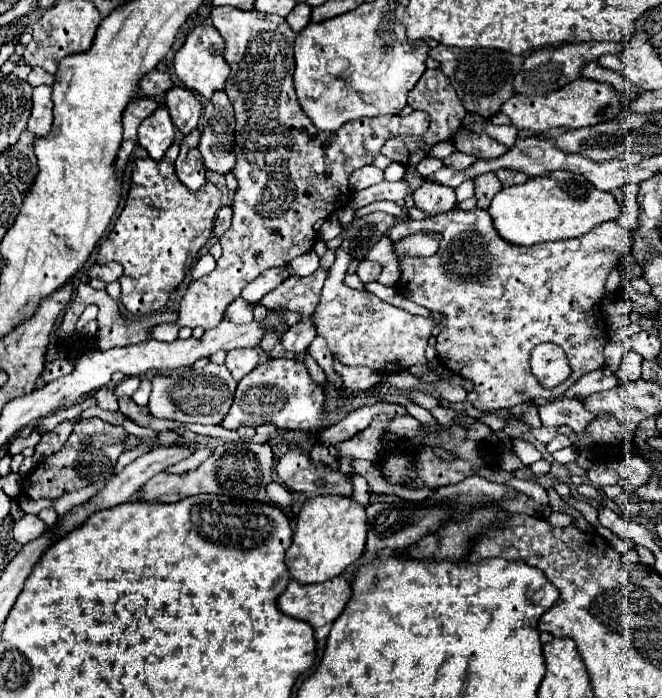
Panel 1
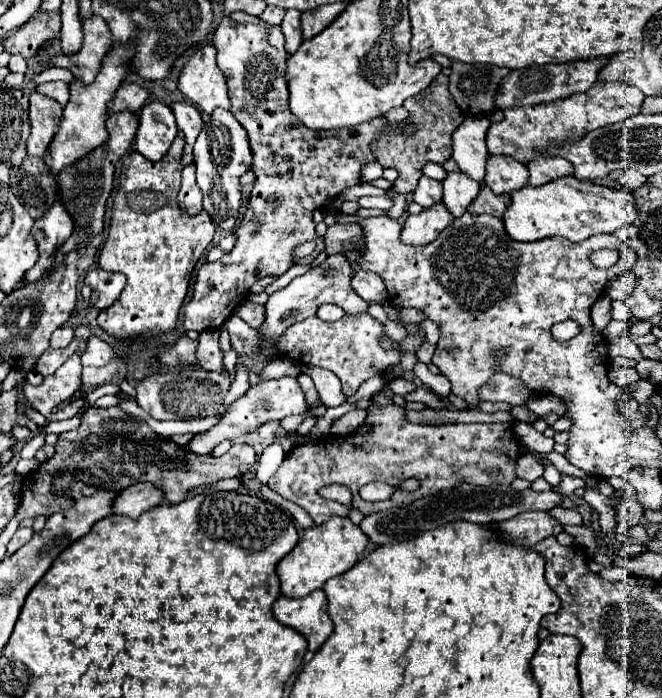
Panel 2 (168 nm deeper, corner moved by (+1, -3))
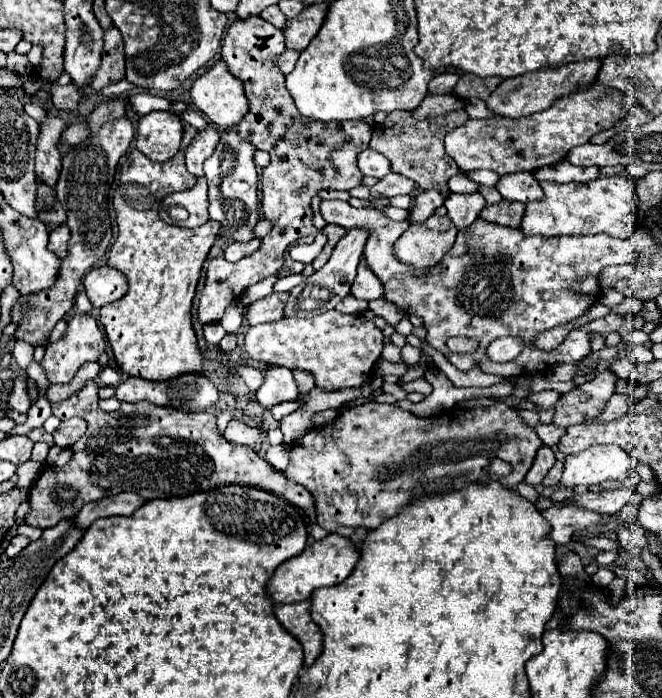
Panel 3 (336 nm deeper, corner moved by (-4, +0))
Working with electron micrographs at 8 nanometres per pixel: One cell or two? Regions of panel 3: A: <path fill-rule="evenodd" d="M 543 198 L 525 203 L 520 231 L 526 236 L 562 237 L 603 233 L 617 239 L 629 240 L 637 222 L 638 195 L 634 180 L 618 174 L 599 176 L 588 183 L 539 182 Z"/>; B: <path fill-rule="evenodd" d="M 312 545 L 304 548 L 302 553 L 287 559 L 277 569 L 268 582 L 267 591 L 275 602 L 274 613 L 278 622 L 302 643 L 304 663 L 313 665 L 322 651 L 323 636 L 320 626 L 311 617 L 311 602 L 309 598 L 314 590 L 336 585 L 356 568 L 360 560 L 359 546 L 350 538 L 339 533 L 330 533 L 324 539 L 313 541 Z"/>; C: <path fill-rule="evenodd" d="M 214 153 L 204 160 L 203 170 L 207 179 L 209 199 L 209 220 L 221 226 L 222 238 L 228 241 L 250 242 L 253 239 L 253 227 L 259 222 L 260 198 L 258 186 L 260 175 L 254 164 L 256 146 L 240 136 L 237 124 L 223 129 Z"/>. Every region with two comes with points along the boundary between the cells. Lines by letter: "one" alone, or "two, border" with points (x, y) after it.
A: one
B: two, border (308, 599), (291, 602), (275, 604)
C: one

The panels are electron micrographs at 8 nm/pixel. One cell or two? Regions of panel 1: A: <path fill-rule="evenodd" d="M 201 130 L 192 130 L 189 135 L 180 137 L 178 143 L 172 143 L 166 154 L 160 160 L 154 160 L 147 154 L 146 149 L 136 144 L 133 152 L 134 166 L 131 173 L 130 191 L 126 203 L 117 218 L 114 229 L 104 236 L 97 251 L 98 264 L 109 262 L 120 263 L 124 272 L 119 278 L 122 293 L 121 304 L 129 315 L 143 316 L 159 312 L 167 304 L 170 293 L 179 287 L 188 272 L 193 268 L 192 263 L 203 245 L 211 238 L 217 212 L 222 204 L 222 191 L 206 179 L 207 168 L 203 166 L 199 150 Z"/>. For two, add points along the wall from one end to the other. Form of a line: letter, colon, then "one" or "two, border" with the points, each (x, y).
A: two, border (179, 149), (174, 161), (177, 178), (190, 190), (198, 189), (206, 179)

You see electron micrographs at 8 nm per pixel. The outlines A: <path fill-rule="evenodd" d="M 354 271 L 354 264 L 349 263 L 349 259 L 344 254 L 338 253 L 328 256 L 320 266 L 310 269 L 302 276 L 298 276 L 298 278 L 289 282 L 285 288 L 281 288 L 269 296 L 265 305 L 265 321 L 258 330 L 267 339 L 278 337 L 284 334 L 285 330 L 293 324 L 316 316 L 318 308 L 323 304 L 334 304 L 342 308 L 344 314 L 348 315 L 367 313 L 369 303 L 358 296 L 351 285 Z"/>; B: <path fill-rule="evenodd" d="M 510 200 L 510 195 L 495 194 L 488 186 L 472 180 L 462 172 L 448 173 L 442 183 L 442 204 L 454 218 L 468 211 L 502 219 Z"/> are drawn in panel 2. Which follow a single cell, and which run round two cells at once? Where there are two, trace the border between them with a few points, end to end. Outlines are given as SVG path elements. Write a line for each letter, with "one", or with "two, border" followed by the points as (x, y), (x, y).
A: one
B: two, border (483, 184), (478, 194), (467, 207), (468, 210)

